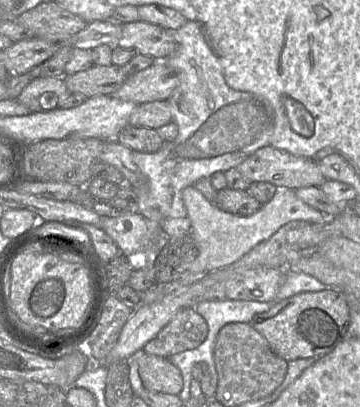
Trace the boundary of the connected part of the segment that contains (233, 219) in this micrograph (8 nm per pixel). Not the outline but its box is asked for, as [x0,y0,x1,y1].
[140,186,328,305]

